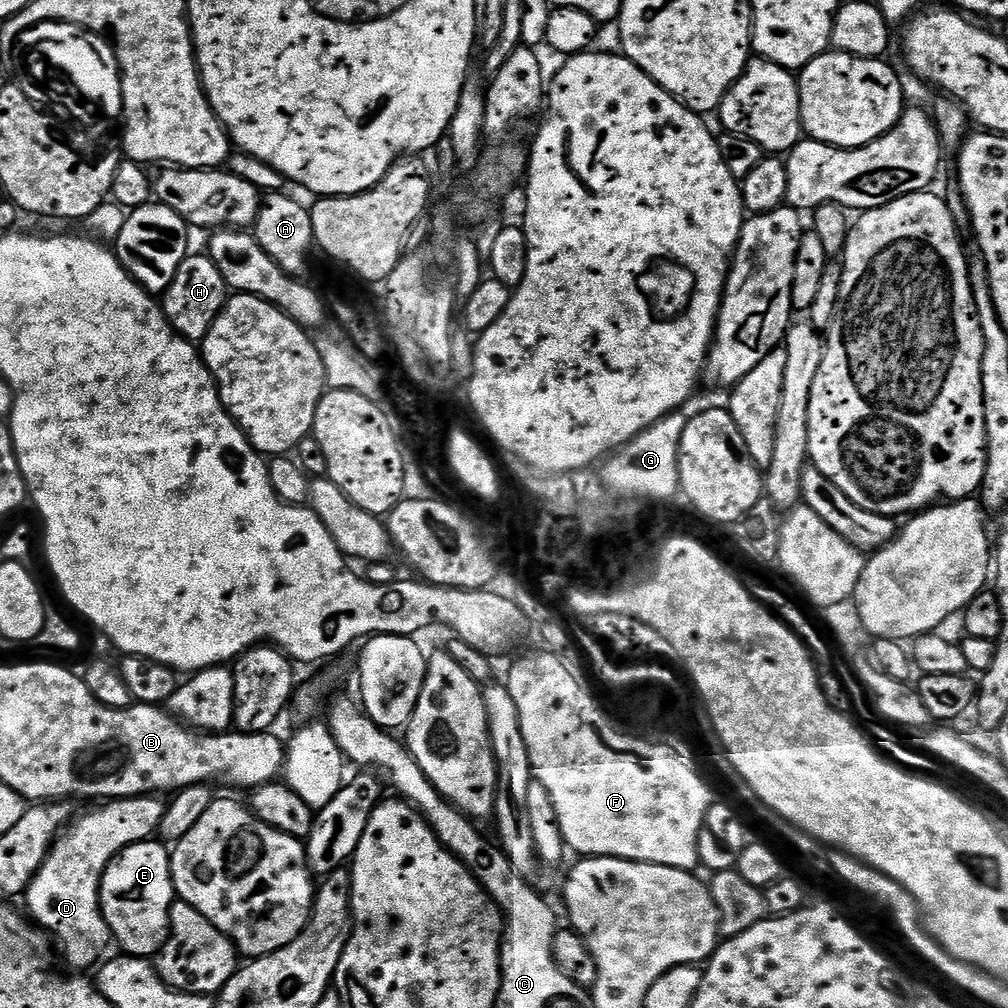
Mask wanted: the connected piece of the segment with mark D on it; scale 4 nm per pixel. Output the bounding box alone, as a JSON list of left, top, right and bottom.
[26,794,165,970]

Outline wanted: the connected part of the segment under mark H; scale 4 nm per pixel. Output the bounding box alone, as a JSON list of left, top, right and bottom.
[162,254,230,342]

